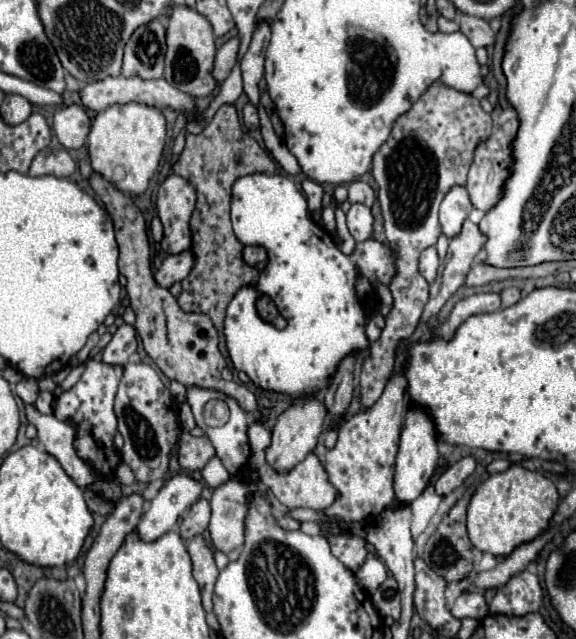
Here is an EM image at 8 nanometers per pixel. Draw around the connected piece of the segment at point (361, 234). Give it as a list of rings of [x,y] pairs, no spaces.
[[[352,204],[350,212],[346,214],[348,218],[348,230],[356,242],[370,240],[374,234],[374,218],[368,206],[364,204]]]

